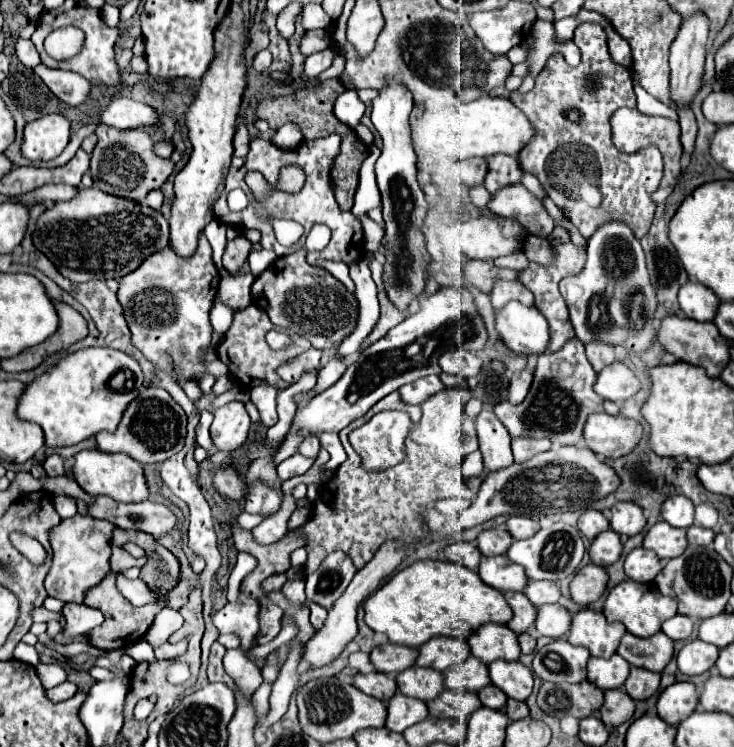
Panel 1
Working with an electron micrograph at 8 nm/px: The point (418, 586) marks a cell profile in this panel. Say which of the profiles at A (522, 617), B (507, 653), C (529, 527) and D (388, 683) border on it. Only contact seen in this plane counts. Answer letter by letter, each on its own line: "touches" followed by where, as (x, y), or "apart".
A: touches (509, 606)
B: touches (486, 623)
C: apart
D: apart

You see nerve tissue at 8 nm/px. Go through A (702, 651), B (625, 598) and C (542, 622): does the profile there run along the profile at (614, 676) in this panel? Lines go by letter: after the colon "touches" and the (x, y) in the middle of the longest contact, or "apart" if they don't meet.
A: apart
B: apart
C: apart

